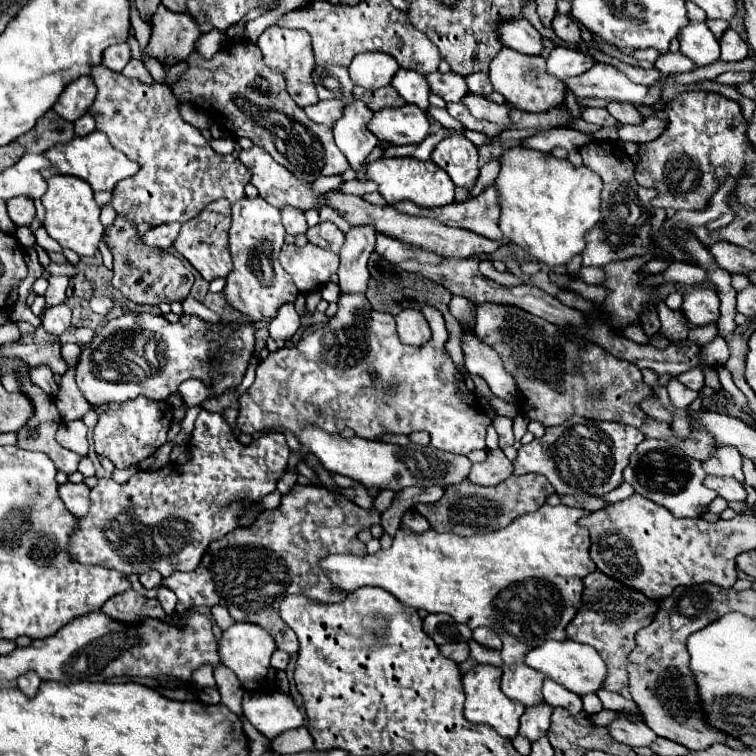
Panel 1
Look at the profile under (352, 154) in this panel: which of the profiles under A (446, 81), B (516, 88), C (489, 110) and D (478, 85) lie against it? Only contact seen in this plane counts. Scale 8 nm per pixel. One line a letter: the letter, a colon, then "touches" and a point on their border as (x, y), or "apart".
A: apart
B: apart
C: apart
D: apart

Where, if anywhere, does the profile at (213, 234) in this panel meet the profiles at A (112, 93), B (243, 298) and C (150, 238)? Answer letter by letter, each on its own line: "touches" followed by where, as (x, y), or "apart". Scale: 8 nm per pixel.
A: touches (205, 207)
B: touches (227, 241)
C: touches (177, 235)

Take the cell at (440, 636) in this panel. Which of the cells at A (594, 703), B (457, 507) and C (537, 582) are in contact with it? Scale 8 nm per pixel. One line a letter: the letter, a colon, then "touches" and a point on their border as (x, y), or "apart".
A: apart
B: apart
C: touches (452, 618)

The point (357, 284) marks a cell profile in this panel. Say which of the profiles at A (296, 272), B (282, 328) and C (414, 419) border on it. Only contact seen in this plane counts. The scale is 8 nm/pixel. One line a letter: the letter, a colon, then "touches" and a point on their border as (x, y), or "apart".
A: touches (338, 262)
B: apart
C: touches (352, 292)

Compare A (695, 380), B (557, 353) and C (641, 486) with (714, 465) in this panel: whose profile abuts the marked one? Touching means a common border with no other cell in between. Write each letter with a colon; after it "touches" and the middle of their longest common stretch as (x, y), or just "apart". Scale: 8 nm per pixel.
A: apart
B: touches (710, 454)
C: touches (702, 467)

